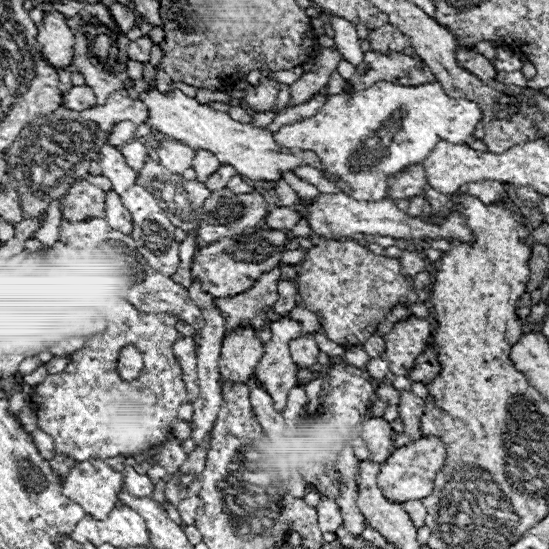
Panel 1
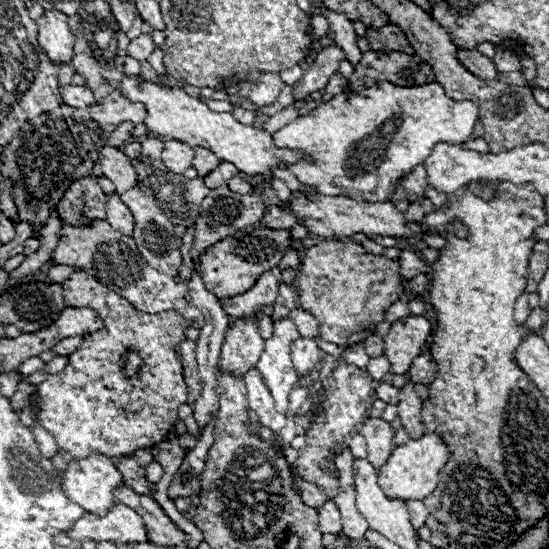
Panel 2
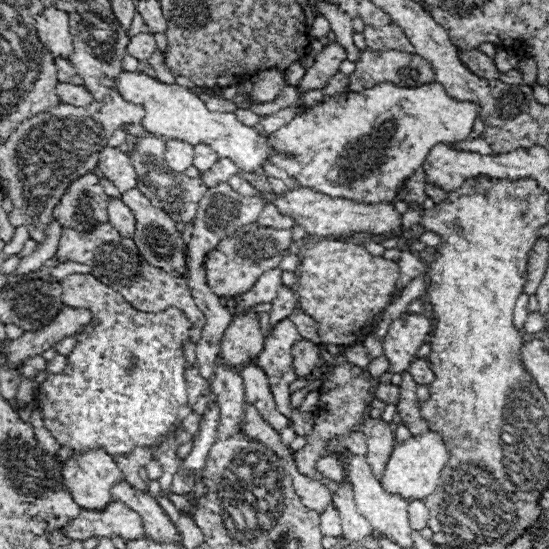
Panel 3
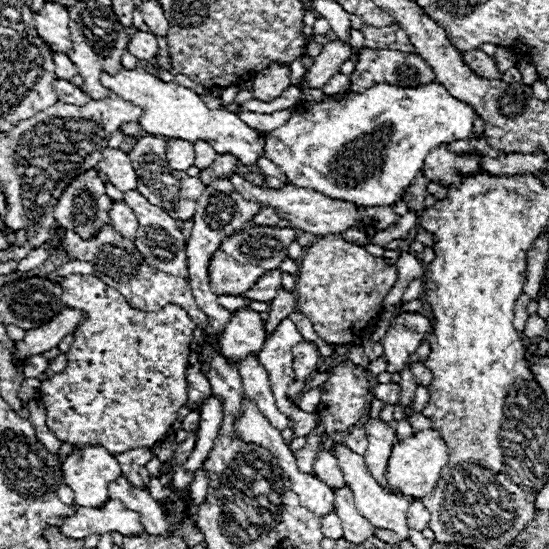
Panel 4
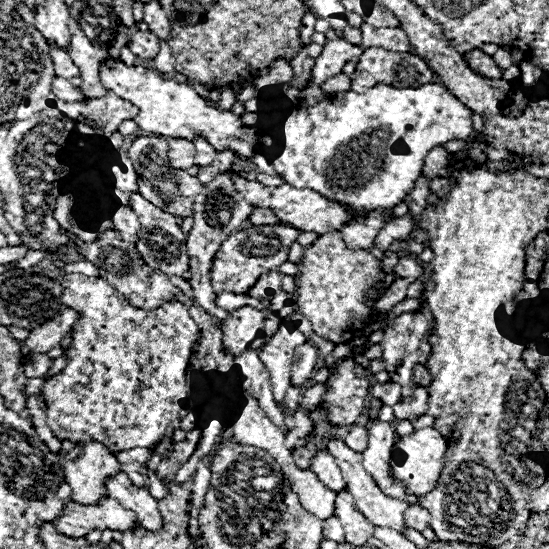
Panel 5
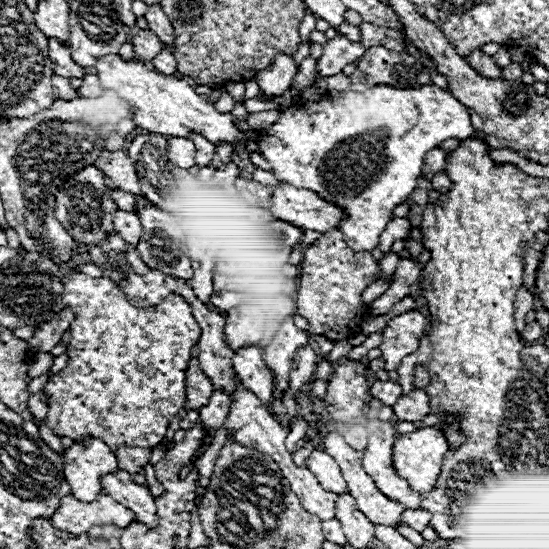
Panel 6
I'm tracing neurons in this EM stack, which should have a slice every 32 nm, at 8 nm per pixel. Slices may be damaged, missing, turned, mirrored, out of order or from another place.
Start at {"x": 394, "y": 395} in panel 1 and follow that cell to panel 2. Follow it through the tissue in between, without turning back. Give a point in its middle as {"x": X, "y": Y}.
{"x": 389, "y": 394}

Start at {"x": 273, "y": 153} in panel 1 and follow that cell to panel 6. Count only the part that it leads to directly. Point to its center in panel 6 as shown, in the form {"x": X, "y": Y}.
{"x": 167, "y": 106}

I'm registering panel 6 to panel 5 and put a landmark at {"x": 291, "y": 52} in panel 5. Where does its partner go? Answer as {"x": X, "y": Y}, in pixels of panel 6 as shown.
{"x": 291, "y": 52}

